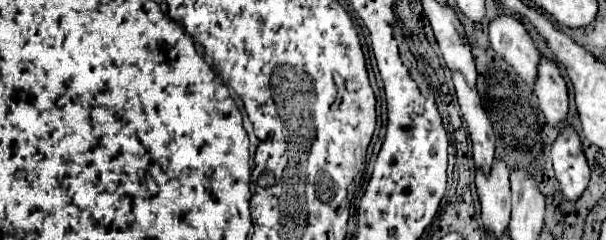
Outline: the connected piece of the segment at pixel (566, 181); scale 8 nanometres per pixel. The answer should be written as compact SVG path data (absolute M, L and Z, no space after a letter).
M564 127L552 145L552 161L556 179L564 197L576 203L590 181L590 167L582 153L582 143L572 127Z

